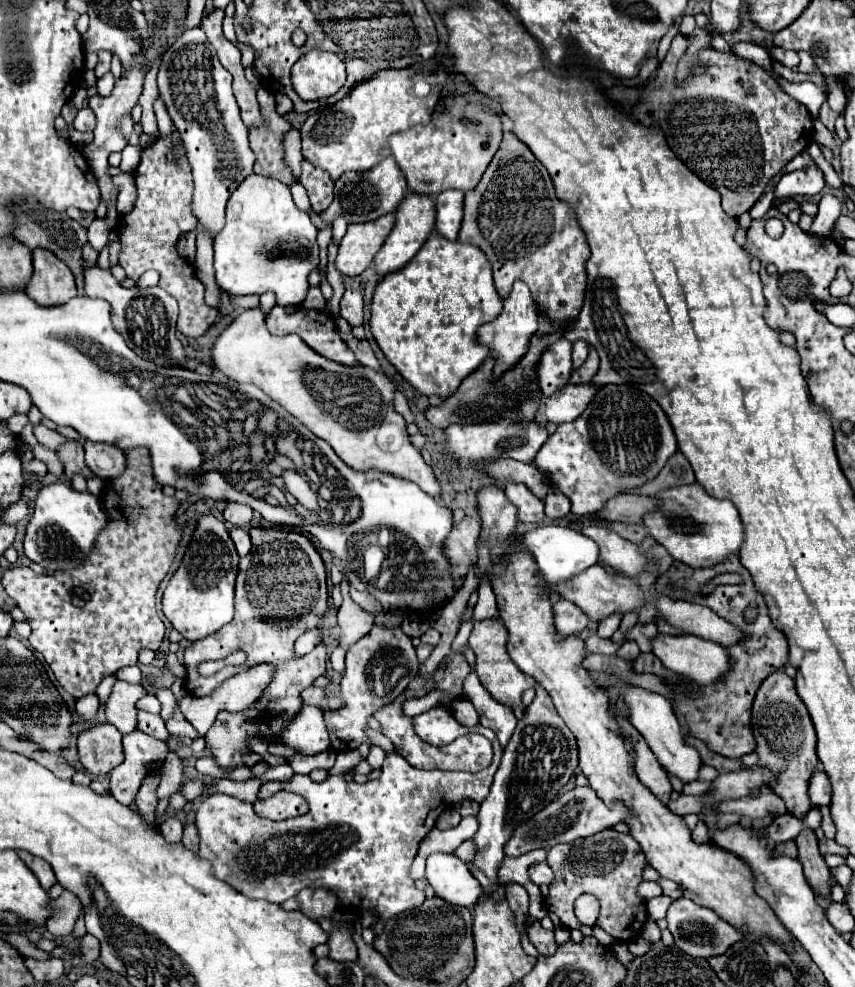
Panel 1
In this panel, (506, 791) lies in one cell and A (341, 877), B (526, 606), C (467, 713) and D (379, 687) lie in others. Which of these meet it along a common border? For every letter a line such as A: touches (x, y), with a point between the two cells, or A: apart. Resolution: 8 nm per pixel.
A: touches (494, 776)
B: touches (563, 720)
C: apart
D: apart

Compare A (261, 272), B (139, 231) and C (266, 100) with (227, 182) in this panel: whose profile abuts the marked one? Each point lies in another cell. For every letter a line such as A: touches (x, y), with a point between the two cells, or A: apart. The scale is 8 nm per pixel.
A: touches (226, 204)
B: touches (191, 176)
C: touches (252, 150)

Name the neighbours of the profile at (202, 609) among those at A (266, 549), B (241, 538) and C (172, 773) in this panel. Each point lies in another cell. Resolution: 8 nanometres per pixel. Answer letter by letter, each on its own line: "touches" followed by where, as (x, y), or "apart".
A: touches (233, 606)
B: touches (233, 543)
C: apart

